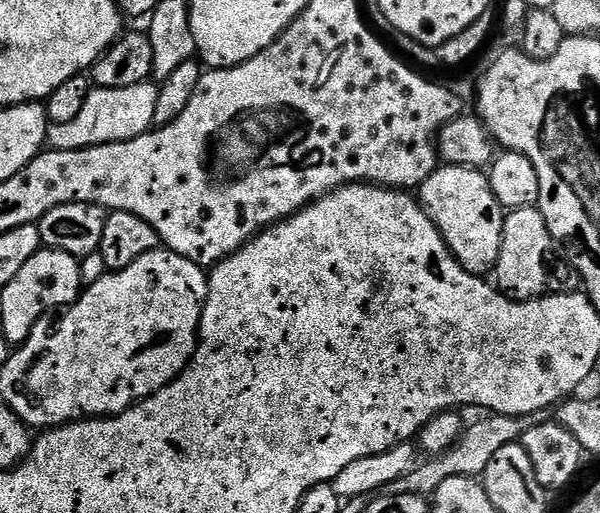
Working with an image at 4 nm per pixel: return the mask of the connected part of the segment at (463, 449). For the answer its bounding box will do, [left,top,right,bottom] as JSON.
[388,406,557,497]

